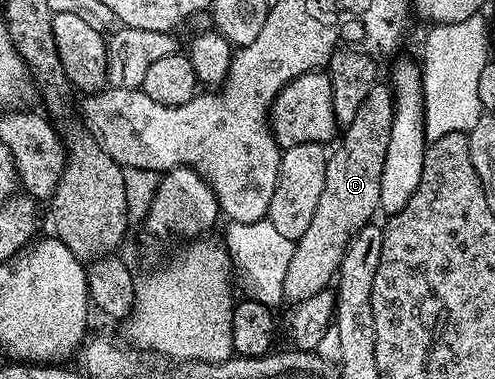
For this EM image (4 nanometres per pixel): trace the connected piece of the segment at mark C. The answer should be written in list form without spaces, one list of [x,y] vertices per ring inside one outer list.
[[[376,83],[357,110],[357,119],[346,126],[343,142],[341,137],[334,146],[336,149],[330,150],[325,167],[325,191],[321,191],[313,223],[309,223],[305,235],[294,242],[295,250],[285,273],[283,296],[288,302],[307,300],[328,288],[336,280],[339,264],[351,240],[372,224],[374,213],[380,212],[383,164],[389,151],[394,114],[395,94],[390,84]]]

